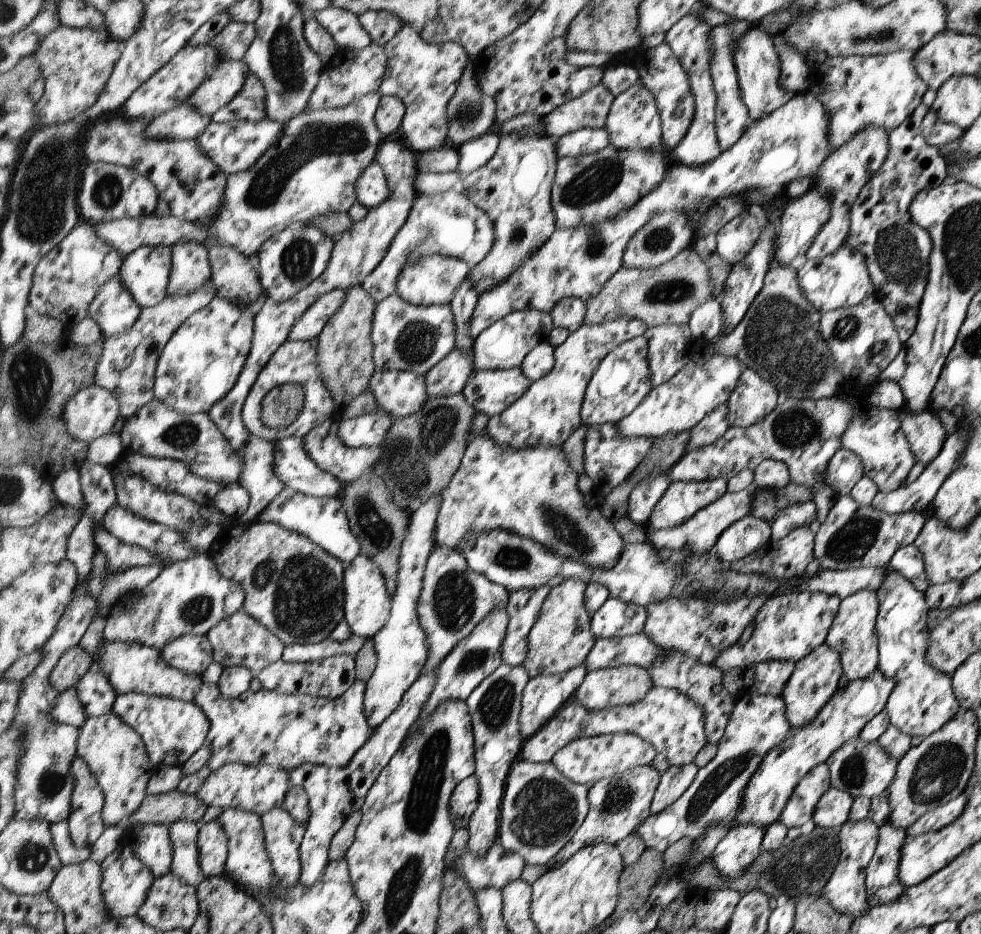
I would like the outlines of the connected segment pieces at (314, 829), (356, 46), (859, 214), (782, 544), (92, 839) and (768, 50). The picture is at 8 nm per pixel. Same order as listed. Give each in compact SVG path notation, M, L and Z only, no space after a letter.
M440 665L434 671L419 676L401 700L400 706L384 723L373 729L370 740L357 750L348 763L341 767L308 763L288 771L292 786L301 786L306 791L311 808L311 815L305 826L305 836L300 846L301 881L305 885L313 885L320 878L329 861L328 853L332 837L344 826L354 811L361 810L369 788L402 746L408 729L411 729L418 715L421 715L423 706L434 690L436 671L439 668Z
M328 6L314 12L314 17L334 38L340 52L357 51L370 43L369 34L358 22L357 14L350 10Z
M920 104L900 127L896 127L889 133L889 151L885 161L862 187L851 206L851 225L847 236L849 245L854 246L865 257L876 289L874 295L896 321L902 344L913 335L917 328L917 320L920 318L919 308L929 278L929 256L933 250L932 237L927 230L920 228L913 221L909 208L920 191L936 187L944 182L949 168L946 158L941 155L940 148L928 143L924 130L921 128L929 110L928 106Z
M806 526L794 529L777 542L771 541L755 555L729 564L741 573L766 573L777 579L792 579L805 574L806 566L815 558L816 533Z
M79 754L74 759L72 774L76 777L77 788L73 796L73 814L69 818L71 835L81 849L93 847L108 827L103 813L106 806L104 788L90 763Z
M755 24L749 26L749 32L741 37L734 58L740 80L741 97L749 109L749 124L756 123L777 111L793 98L793 92L782 86L782 60L776 45L771 36Z

